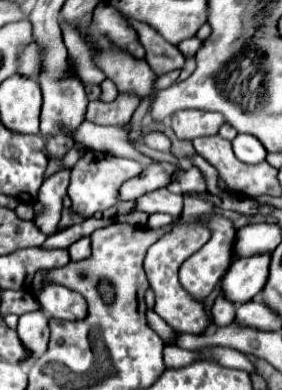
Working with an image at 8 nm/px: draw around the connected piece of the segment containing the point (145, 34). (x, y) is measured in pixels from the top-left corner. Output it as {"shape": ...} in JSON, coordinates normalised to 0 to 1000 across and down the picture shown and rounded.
{"shape":[[[457,49],[457,59],[465,59],[465,64],[479,69],[479,79],[493,85],[500,115],[507,115],[514,131],[521,131],[514,156],[528,162],[528,172],[535,172],[557,192],[656,172],[663,146],[635,131],[628,115],[585,105],[550,74],[535,74],[535,69],[514,64],[514,59],[472,54],[472,49]]]}

